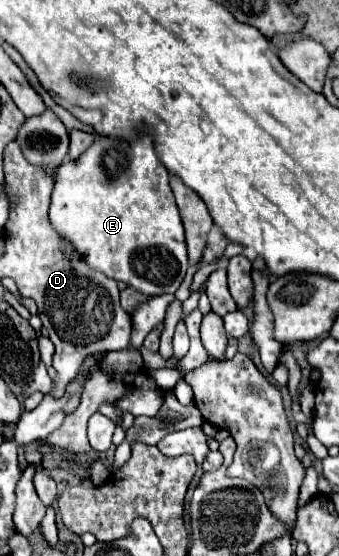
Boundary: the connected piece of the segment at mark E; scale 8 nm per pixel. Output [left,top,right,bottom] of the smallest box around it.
[49,135,187,295]

